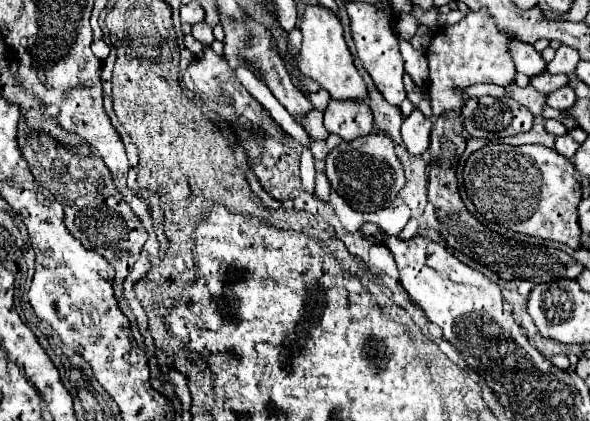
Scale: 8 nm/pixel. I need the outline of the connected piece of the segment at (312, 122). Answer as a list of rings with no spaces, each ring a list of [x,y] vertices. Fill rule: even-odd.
[[[310,112],[308,116],[306,116],[306,132],[308,132],[308,136],[312,136],[314,140],[326,140],[328,138],[328,132],[326,132],[326,128],[322,126],[322,112]]]

